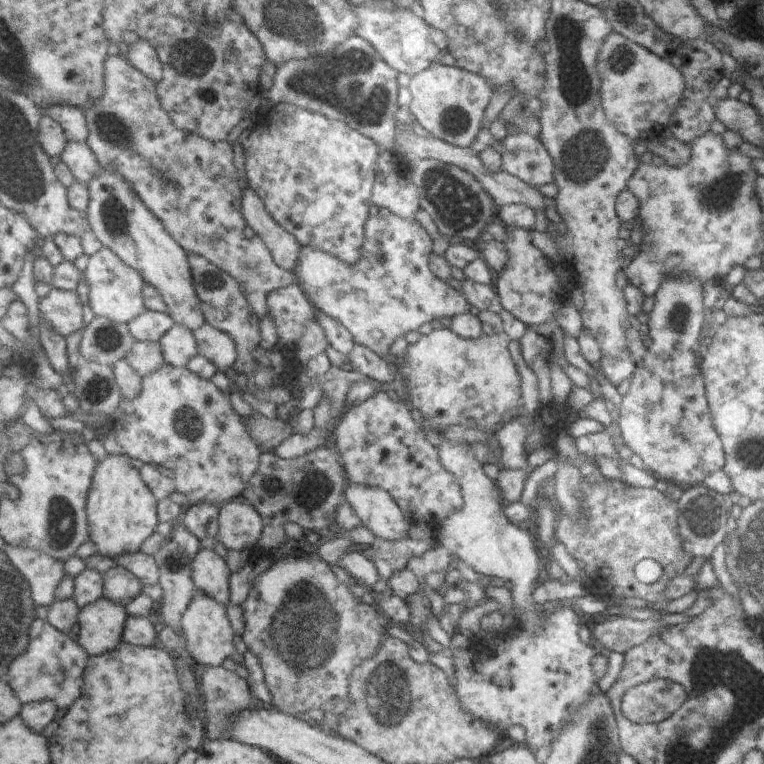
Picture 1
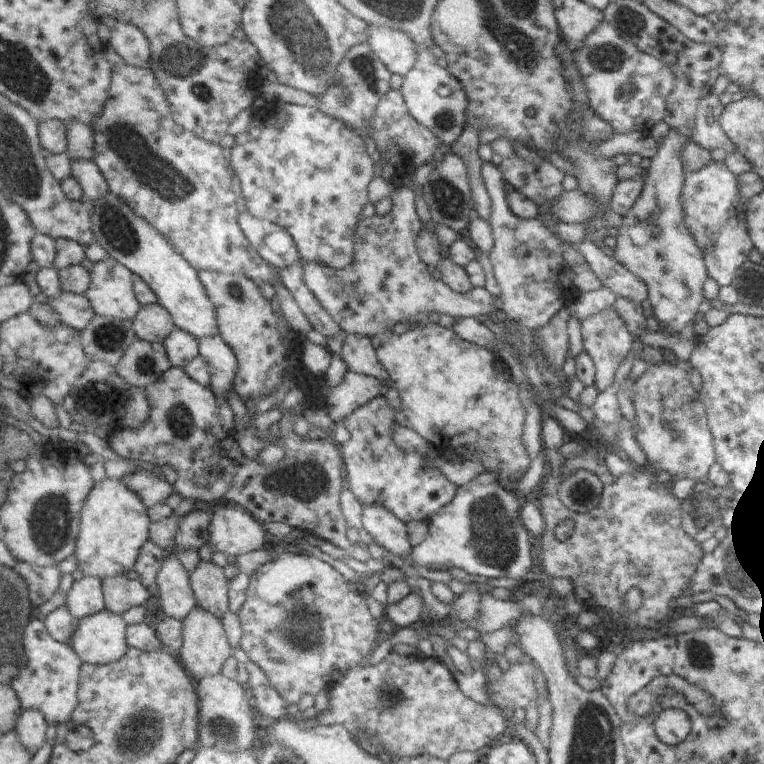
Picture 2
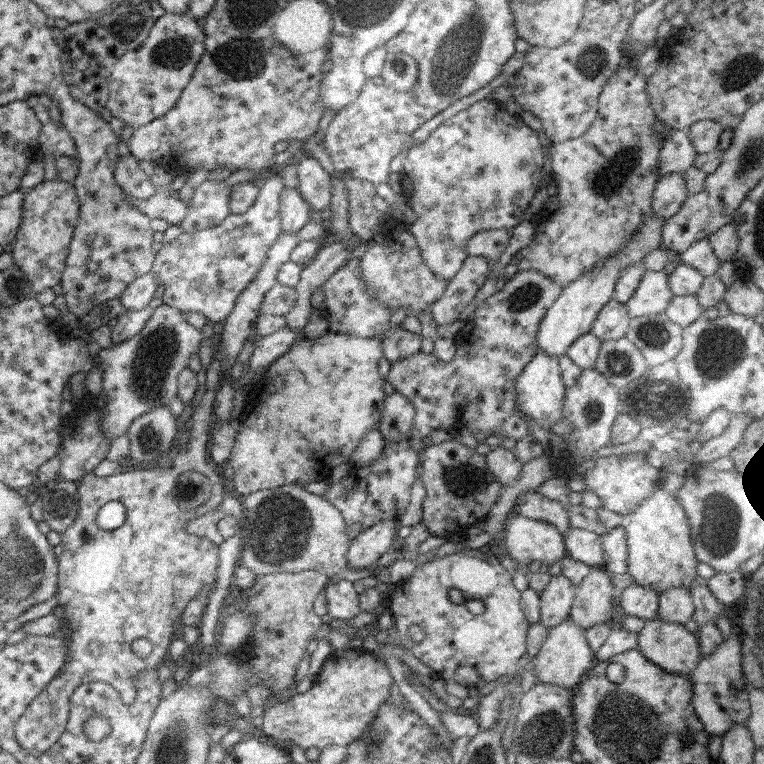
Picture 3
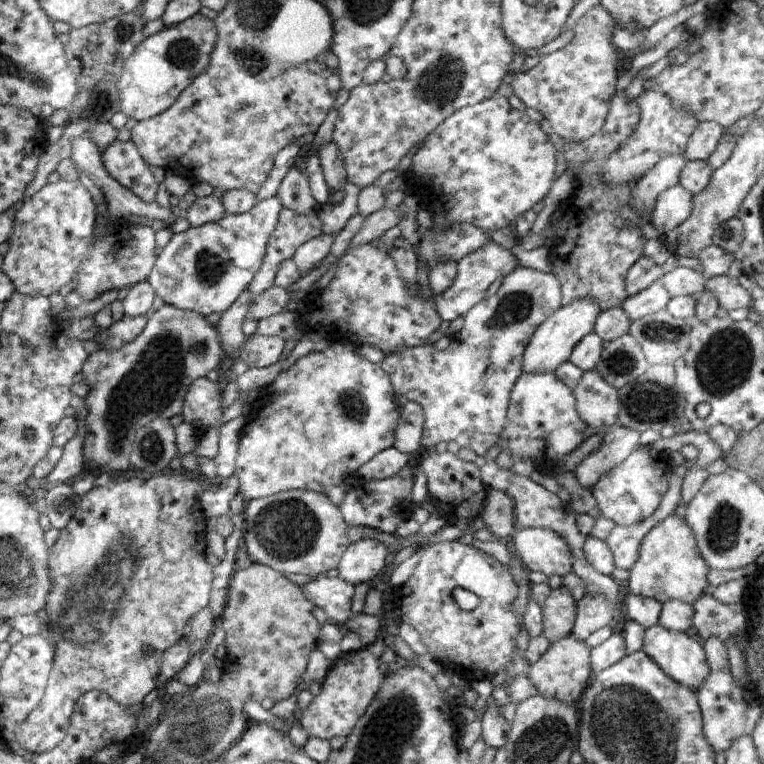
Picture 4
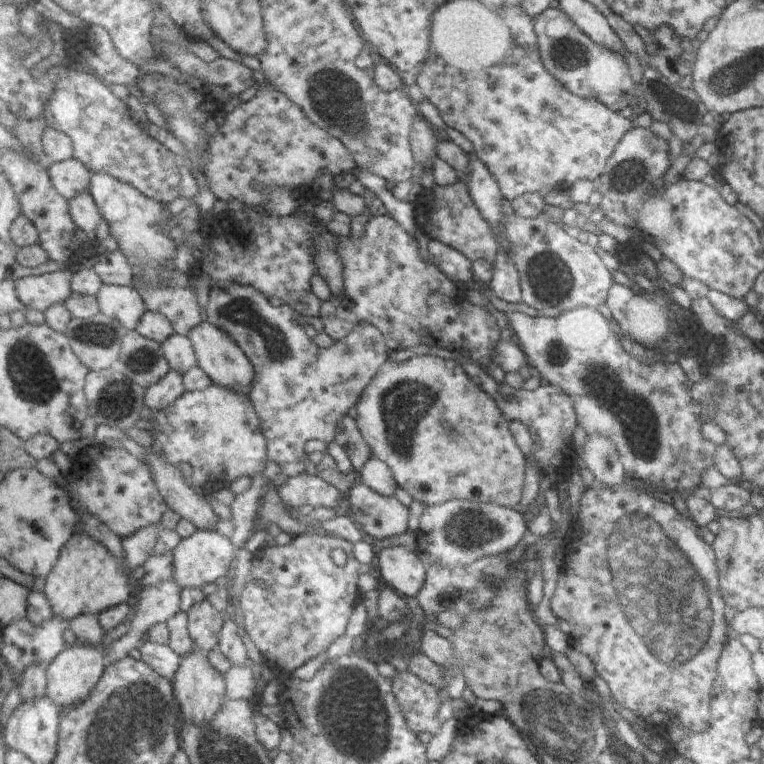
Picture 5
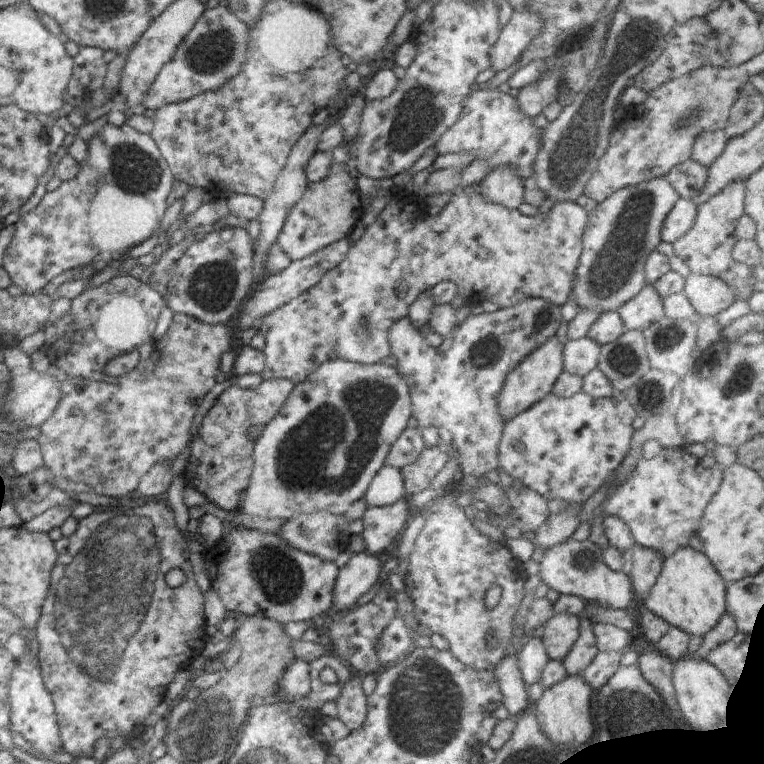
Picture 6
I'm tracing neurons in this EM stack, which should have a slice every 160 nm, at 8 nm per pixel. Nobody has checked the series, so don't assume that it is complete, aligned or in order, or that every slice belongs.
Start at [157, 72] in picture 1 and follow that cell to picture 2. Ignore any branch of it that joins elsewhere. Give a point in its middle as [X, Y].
[128, 42]

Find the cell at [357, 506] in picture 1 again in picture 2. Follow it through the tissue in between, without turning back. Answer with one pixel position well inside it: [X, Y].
[392, 534]

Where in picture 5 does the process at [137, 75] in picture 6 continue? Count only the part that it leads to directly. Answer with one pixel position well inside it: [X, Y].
[582, 14]

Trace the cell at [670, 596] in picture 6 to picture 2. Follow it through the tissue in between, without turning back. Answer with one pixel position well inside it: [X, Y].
[113, 524]

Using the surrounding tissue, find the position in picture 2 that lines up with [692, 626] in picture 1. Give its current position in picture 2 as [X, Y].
[692, 626]

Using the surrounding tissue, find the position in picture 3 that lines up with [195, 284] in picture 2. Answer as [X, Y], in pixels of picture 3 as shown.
[568, 284]

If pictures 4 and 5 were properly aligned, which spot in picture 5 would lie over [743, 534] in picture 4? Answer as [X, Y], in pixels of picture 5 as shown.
[20, 534]

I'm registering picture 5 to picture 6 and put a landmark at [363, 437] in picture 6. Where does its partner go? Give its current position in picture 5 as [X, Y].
[400, 437]

